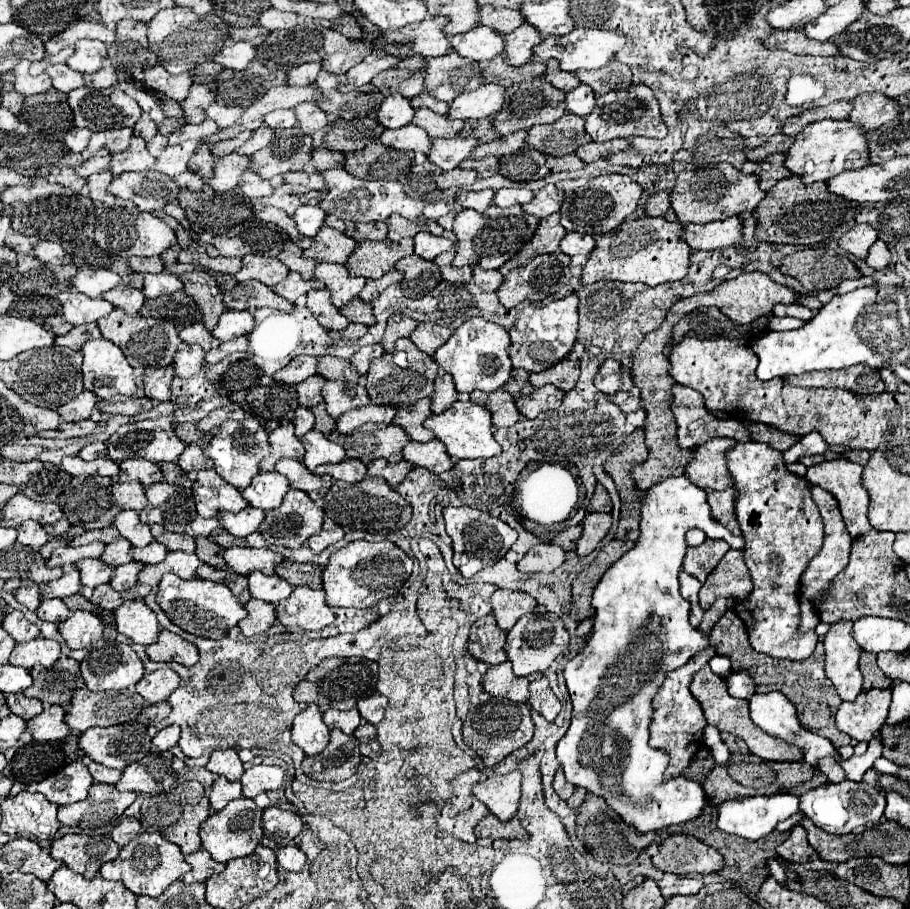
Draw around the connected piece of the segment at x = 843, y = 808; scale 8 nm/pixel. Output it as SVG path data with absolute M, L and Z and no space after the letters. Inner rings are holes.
M838 782L838 784L822 784L800 796L800 812L814 822L814 826L822 828L830 834L848 834L860 824L876 822L882 818L886 806L884 792L876 790L866 782Z

